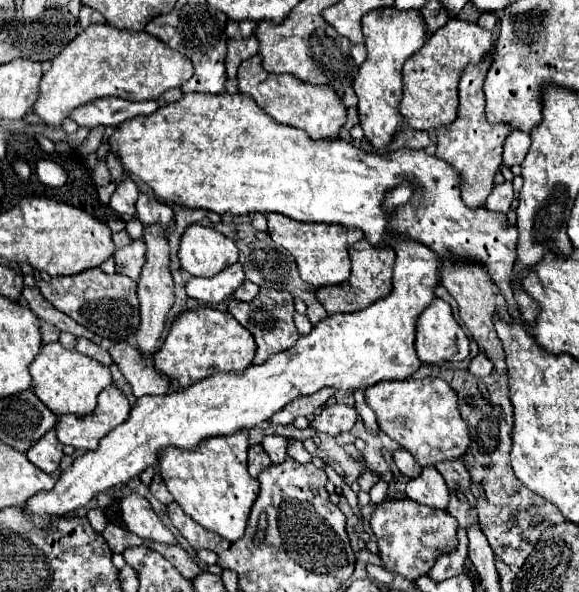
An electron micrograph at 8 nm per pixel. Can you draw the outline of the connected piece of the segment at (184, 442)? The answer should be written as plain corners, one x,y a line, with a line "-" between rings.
391,237
393,251
397,255
395,267
393,267
393,291
371,303
369,307
355,311
355,313
337,313
337,315
327,315
323,321
319,321
313,331
305,337
301,337
289,351
277,353
275,357
269,357
263,365
251,365
239,375
229,375
229,373
219,373
211,375
195,385
191,385
185,391
173,391
167,395
157,395
157,397
139,397
137,403
133,405
129,419
121,425
117,425
111,433
107,433
101,441
97,451
87,451
81,457
73,461
73,465
59,475
55,481
55,487
43,493
37,493
31,497
21,509
23,515
33,523
37,529
45,531
53,525
53,517
67,517
73,515
77,509
83,509
93,497
99,493
115,487
115,485
125,485
133,477
141,475
147,467
153,467
159,463
159,455
167,447
177,447
177,449
187,449
193,451
197,449
203,441
211,437
225,437
233,435
241,429
251,429
261,425
263,421
269,421
271,415
283,409
291,399
299,395
313,395
315,391
323,387
333,387
341,391
353,391
353,389
367,389
379,381
385,379
407,379
411,377
419,367
421,361
415,351
415,325
417,317
427,309
435,295
437,285
441,283
441,273
439,273
439,257
435,251
431,251
427,245
409,239
409,237

